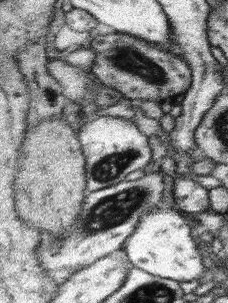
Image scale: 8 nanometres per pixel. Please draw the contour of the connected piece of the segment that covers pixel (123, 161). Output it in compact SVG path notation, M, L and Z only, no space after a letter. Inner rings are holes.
M110 115L93 117L80 127L79 138L87 155L88 192L101 191L120 183L138 169L150 165L154 155L150 138L140 131L136 121Z

